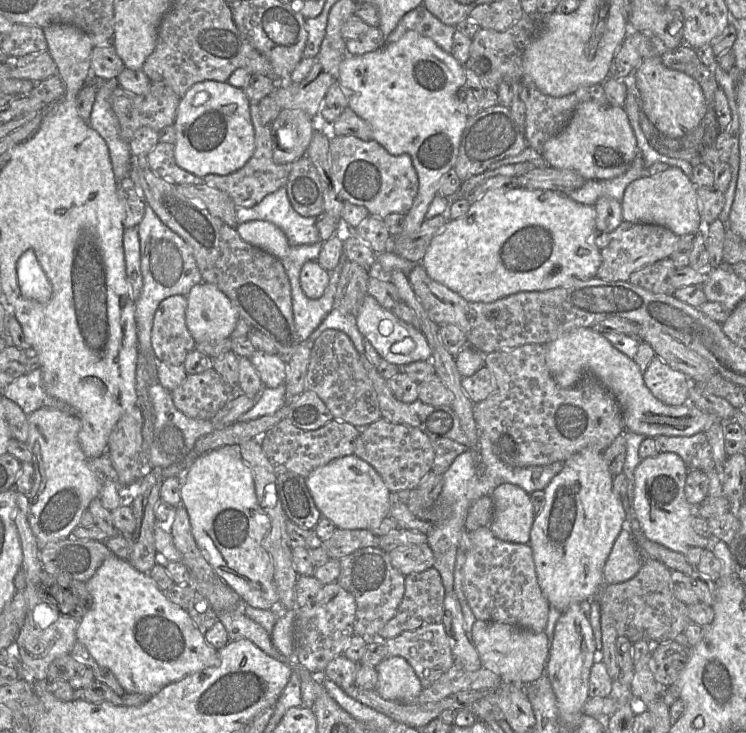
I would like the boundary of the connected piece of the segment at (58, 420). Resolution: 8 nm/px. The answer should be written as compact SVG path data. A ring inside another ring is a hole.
M40 408L28 415L27 420L29 434L26 445L32 453L34 466L34 485L27 495L28 520L37 539L38 548L41 550L49 544L70 538L73 530L80 524L81 517L90 502L99 498L103 480L105 478L117 480L117 474L107 453L94 460L86 457L78 440L81 422L76 415L55 408Z

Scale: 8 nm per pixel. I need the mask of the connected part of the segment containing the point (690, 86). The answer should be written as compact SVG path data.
M660 56L643 60L635 71L636 86L640 94L640 108L664 135L680 138L694 130L706 113L703 91L689 75L667 68Z

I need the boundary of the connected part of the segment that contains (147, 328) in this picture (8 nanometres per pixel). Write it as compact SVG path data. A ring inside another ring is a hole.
M146 205L143 219L136 227L140 239L142 291L135 302L135 319L139 350L144 355L154 355L151 342L151 330L157 307L166 298L184 295L202 282L192 248L174 231L166 226L150 205Z

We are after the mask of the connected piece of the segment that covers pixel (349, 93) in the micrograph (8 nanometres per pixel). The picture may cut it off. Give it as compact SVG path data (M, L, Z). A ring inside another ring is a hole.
M416 31L406 32L399 40L386 43L383 47L373 52L363 55L347 55L339 66L339 85L344 91L348 100L348 106L371 127L373 140L378 142L389 154L398 156L408 154L412 159L413 166L417 172L419 180L419 188L417 196L411 209L405 214L405 223L403 230L398 236L407 236L419 230L422 223L426 219L426 213L433 199L438 195L440 182L445 173L452 169L458 157L459 146L463 131L468 122L467 107L464 101L466 96L464 66L460 64L450 53L444 51L431 38L423 36Z

